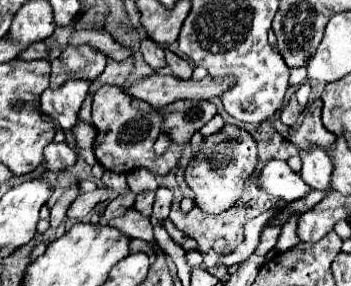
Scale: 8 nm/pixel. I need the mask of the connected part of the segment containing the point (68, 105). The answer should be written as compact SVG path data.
M69 80L63 88L47 88L41 96L41 110L55 118L63 130L71 130L89 86L89 80Z

